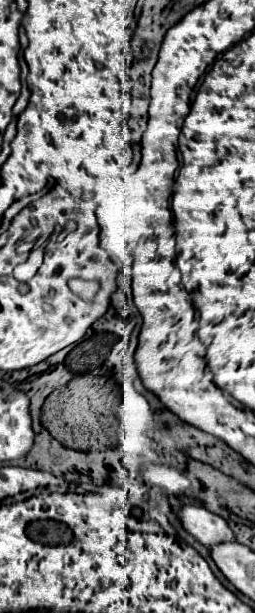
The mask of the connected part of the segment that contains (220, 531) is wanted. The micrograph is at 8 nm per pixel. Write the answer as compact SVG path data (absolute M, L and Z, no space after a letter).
M190 505L190 507L184 507L178 515L182 519L184 529L190 535L194 535L204 547L214 547L220 543L236 541L236 535L228 527L228 523L220 515L204 509L204 507Z

